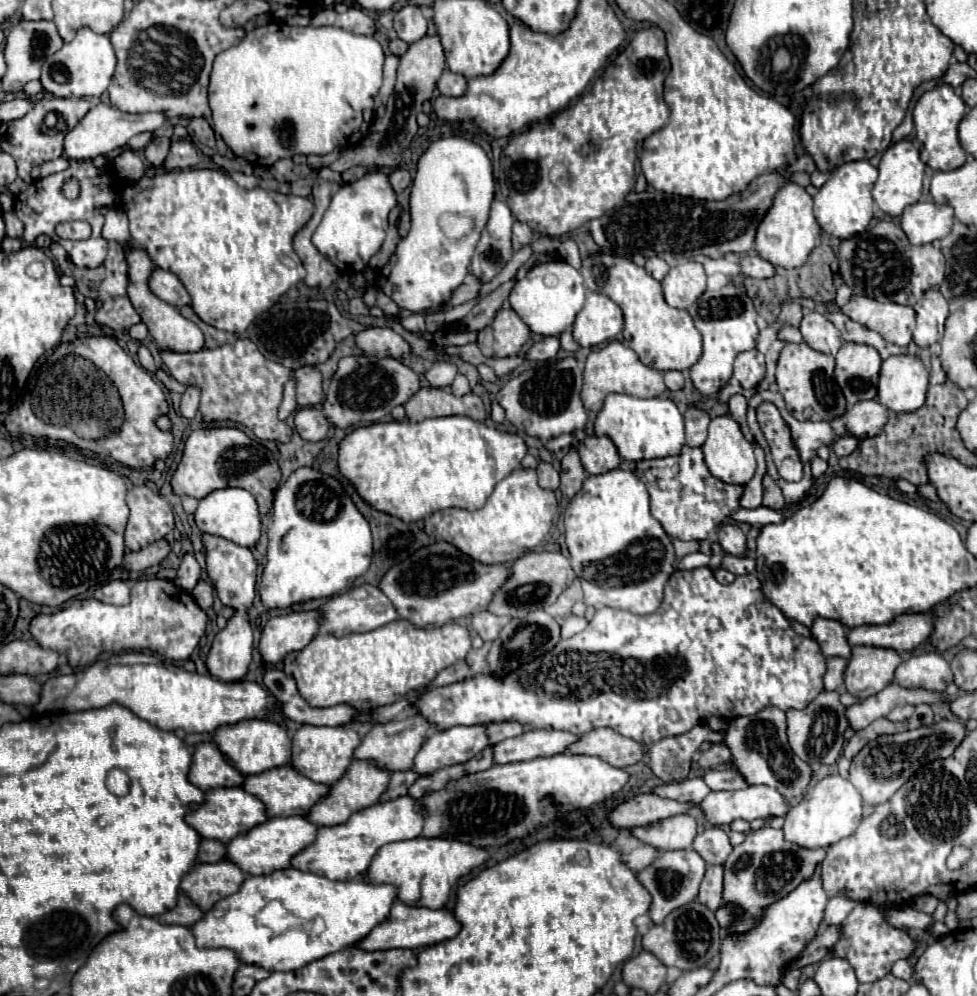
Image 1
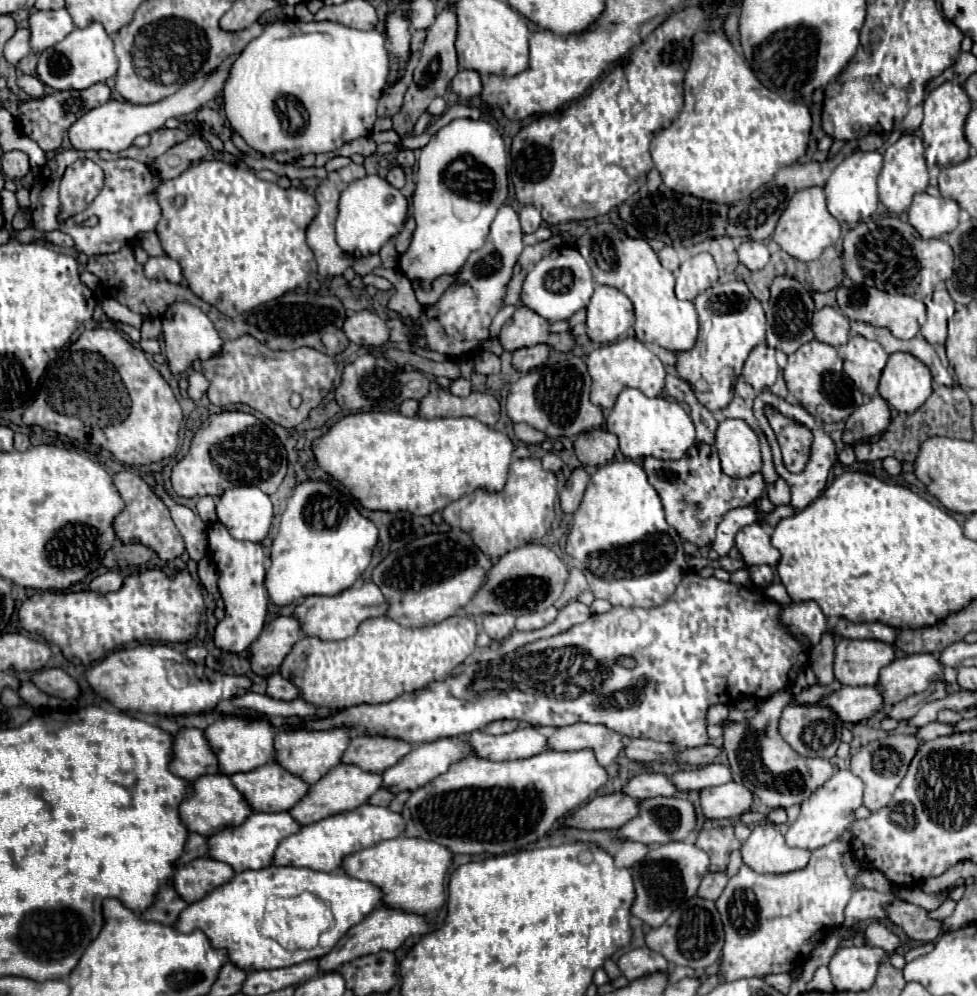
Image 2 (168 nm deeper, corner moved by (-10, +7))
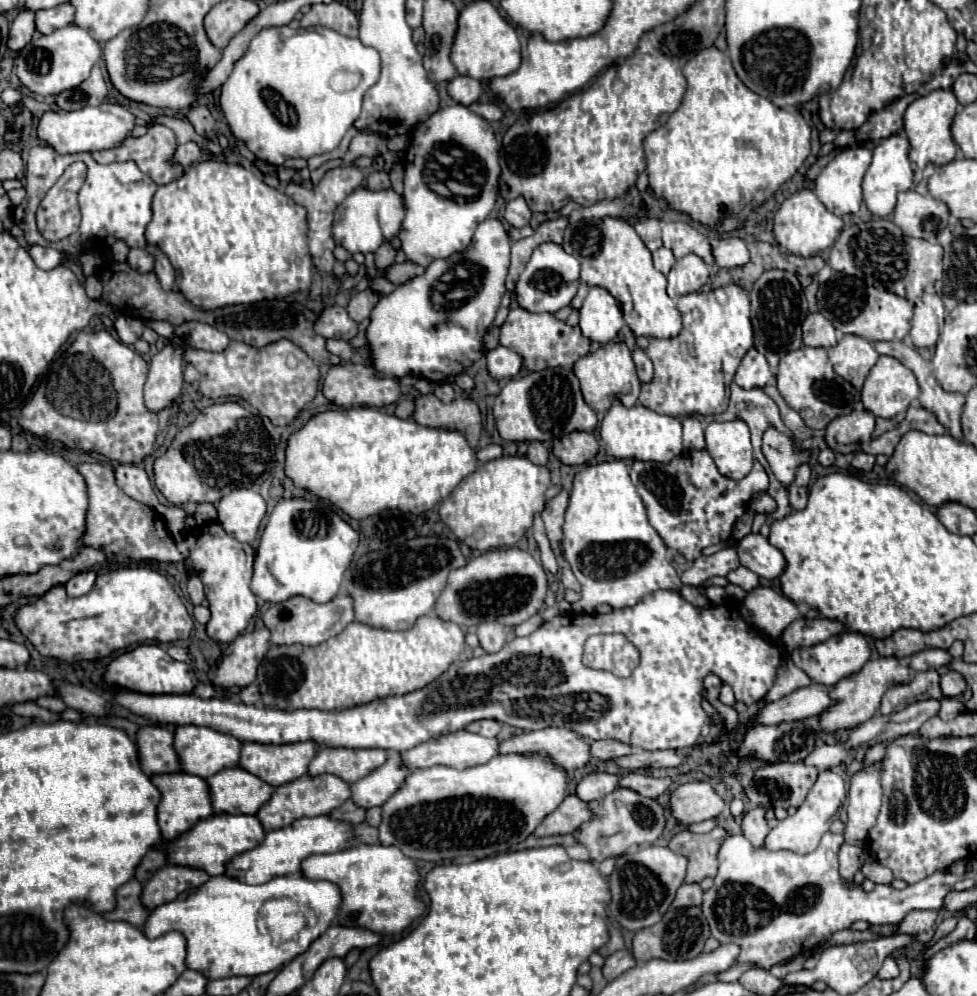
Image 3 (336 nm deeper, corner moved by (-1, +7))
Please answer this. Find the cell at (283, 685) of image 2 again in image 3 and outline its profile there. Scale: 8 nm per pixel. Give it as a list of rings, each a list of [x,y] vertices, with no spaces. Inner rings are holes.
[[[250,684],[250,686],[242,688],[240,690],[240,700],[244,704],[258,704],[260,702],[260,690],[258,690],[258,686],[256,684]]]

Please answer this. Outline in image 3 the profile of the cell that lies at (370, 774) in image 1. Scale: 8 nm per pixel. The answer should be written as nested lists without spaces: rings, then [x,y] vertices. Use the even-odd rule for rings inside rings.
[[[306,774],[306,776],[302,776],[302,778],[298,778],[290,784],[278,786],[274,796],[270,798],[270,802],[266,802],[256,816],[262,820],[262,824],[266,824],[266,832],[268,830],[278,830],[278,828],[290,826],[294,820],[298,820],[302,816],[330,814],[332,810],[342,806],[350,796],[352,796],[350,784],[344,782],[342,778],[338,778],[334,774],[318,774],[318,776]]]

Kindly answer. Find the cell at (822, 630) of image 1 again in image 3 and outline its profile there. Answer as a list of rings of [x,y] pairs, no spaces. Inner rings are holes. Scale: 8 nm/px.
[[[766,586],[750,590],[744,600],[744,608],[748,610],[748,618],[754,630],[772,640],[782,638],[782,632],[792,622],[804,618],[804,612],[792,600]]]

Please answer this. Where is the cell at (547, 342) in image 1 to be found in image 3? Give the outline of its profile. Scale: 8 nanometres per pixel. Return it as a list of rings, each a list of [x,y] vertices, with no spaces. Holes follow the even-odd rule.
[[[496,346],[486,354],[488,358],[488,372],[494,378],[514,378],[522,370],[522,356],[510,348]]]

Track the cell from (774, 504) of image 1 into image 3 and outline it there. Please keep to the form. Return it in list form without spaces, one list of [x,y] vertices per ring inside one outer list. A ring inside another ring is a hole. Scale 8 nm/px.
[[[758,492],[750,500],[750,510],[752,512],[766,512],[766,514],[770,514],[770,512],[774,512],[774,508],[776,508],[776,500],[768,492]]]

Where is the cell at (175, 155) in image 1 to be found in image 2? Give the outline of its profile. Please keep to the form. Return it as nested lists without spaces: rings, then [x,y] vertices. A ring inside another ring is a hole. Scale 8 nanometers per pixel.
[[[191,134],[185,142],[169,148],[153,164],[153,172],[163,180],[171,180],[187,170],[193,162],[199,162],[207,156],[207,142],[199,134]]]

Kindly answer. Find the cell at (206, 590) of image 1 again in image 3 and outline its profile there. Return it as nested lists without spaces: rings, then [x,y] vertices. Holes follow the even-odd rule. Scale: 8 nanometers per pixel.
[[[198,574],[188,576],[188,594],[190,594],[192,604],[200,604],[204,600],[204,586]]]

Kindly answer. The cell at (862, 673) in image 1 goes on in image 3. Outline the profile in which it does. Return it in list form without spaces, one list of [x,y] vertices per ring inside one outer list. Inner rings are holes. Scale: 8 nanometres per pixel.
[[[842,632],[838,636],[832,636],[830,640],[826,642],[820,642],[820,644],[814,644],[814,646],[808,646],[808,648],[796,648],[792,650],[790,654],[790,660],[800,668],[804,670],[814,682],[818,684],[824,684],[824,686],[834,686],[838,684],[842,678],[848,678],[848,676],[854,676],[862,670],[862,666],[870,660],[870,646],[866,642],[866,638],[862,634],[856,634],[856,632]]]

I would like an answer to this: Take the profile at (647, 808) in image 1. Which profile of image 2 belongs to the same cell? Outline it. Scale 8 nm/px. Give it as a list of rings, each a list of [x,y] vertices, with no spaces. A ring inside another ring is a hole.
[[[627,794],[597,796],[565,818],[565,826],[581,830],[617,830],[637,814],[639,800]]]

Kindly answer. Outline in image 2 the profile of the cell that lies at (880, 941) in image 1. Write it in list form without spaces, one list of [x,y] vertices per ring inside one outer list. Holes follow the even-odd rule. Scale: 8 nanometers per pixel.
[[[869,924],[869,928],[865,930],[865,938],[867,938],[867,944],[881,946],[887,952],[887,956],[891,956],[899,946],[899,938],[883,924]]]

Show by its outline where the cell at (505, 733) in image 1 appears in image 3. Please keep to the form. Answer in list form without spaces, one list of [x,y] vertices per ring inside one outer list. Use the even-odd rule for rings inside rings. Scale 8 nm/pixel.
[[[476,720],[476,722],[468,724],[466,730],[474,732],[474,734],[482,734],[486,738],[492,738],[492,736],[500,734],[500,722],[496,722],[496,720]]]

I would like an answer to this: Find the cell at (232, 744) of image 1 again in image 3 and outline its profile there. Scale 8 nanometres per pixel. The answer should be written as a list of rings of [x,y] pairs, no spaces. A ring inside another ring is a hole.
[[[178,726],[174,732],[174,748],[182,760],[182,768],[188,774],[210,778],[222,768],[234,768],[240,762],[242,742],[230,734],[206,728],[206,726]]]

